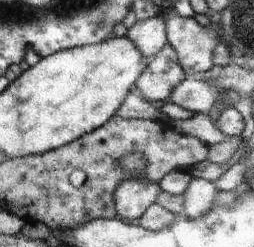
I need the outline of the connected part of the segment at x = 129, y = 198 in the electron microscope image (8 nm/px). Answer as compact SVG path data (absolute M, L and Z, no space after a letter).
M143 176L124 180L114 193L117 213L128 223L140 219L162 190L158 182Z

